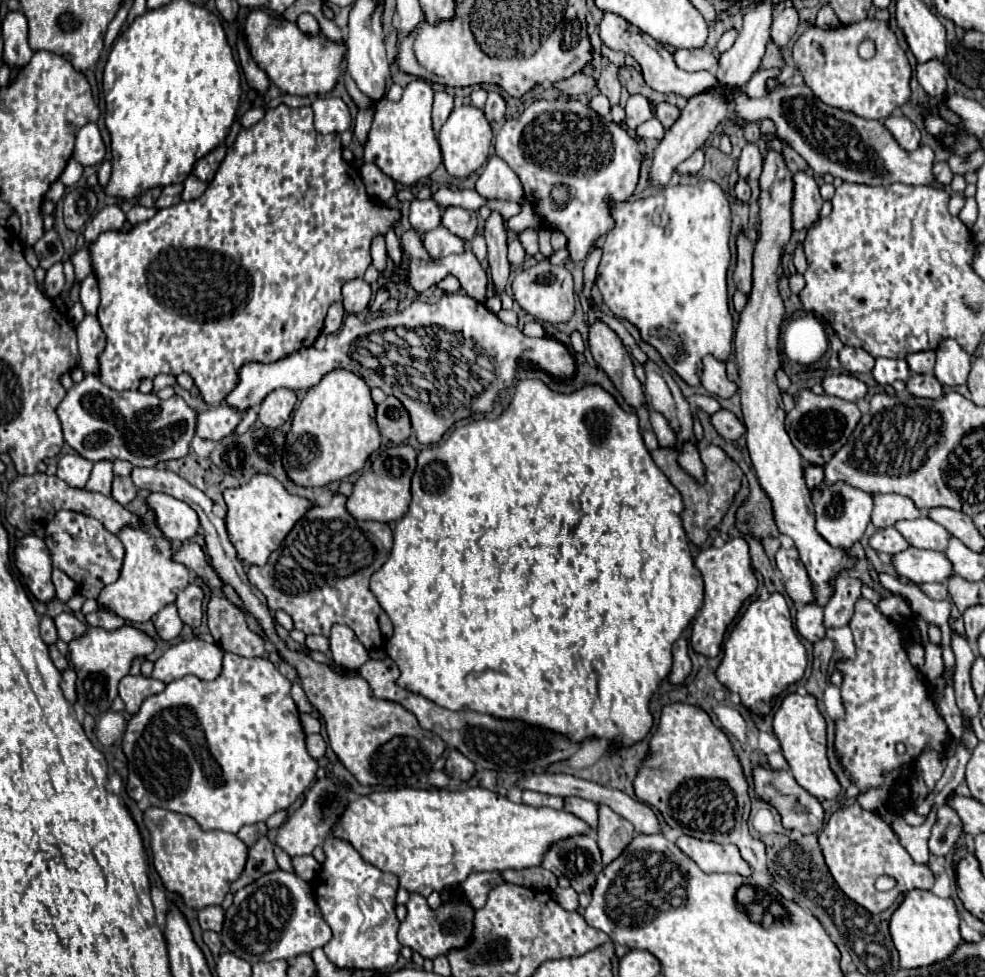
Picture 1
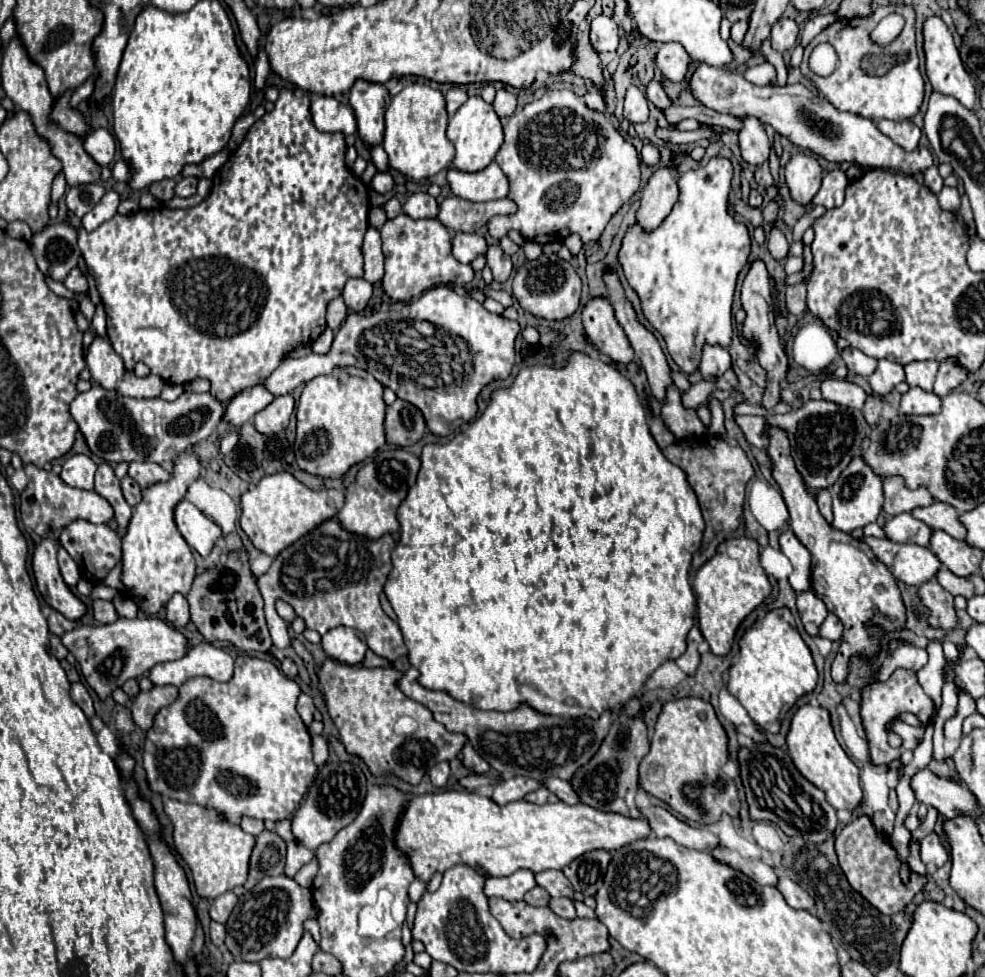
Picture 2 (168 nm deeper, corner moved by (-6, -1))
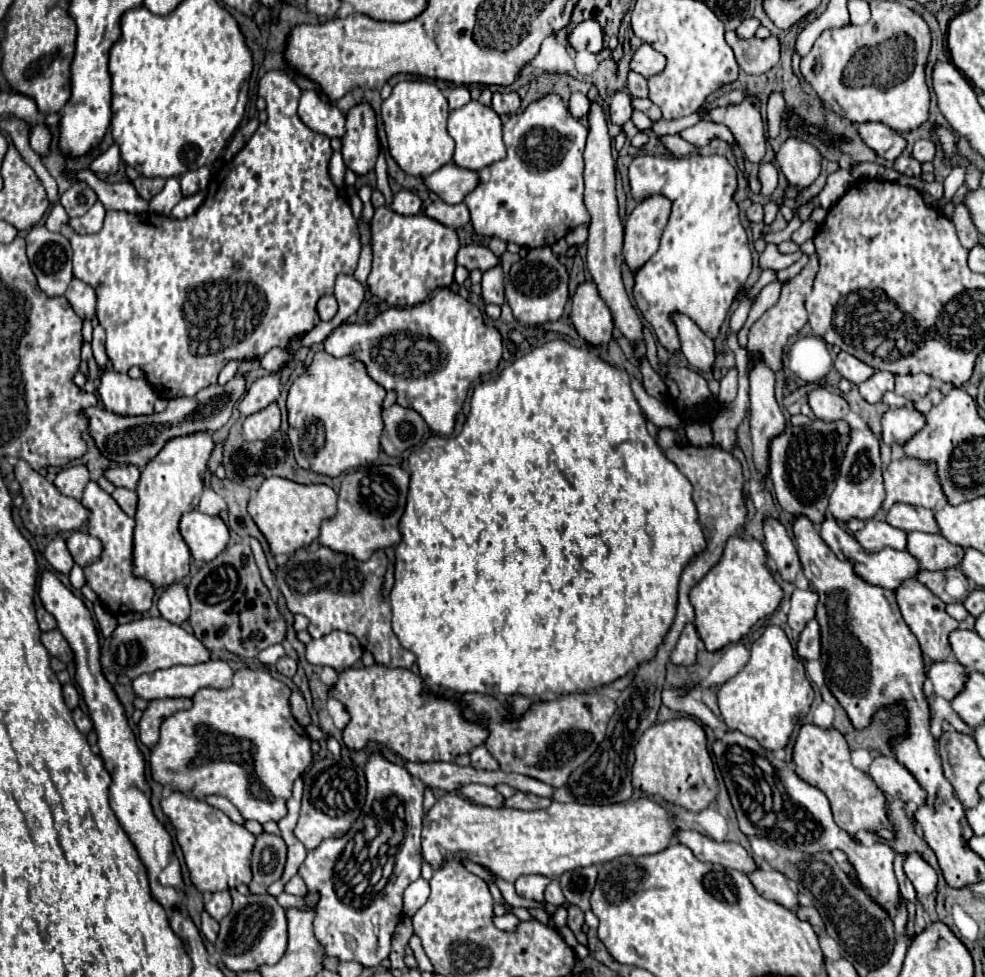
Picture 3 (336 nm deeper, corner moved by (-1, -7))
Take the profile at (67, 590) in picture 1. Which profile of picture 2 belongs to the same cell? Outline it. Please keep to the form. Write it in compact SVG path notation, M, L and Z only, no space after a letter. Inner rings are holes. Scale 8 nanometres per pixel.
M59 548L59 568L61 568L61 576L63 576L65 584L69 588L75 588L79 582L79 568L63 548Z

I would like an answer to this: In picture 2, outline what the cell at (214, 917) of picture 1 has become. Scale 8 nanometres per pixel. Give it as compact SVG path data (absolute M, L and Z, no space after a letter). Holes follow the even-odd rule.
M225 892L225 894L217 896L217 898L213 900L211 908L209 908L211 920L215 920L215 922L219 922L219 924L225 924L235 904L237 904L237 896L235 896L233 892Z

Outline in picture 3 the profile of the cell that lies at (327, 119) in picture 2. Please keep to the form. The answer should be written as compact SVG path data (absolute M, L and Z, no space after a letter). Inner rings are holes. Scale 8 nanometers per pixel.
M316 90L302 92L298 114L308 128L326 134L328 138L342 138L346 132L344 130L346 116L336 108L336 104L324 100Z

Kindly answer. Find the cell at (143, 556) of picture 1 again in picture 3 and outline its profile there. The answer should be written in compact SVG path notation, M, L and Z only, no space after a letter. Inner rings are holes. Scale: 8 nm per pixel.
M194 432L172 438L144 466L138 480L138 512L134 530L134 574L150 580L156 588L170 586L188 576L190 550L184 542L178 522L182 514L194 510L204 488L204 472L214 450L210 432Z

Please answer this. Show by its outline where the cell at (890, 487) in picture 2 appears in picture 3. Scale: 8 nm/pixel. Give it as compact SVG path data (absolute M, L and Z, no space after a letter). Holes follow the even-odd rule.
M900 456L890 462L884 470L884 488L888 494L884 500L884 510L896 502L934 510L946 500L934 462L922 462L908 456Z

